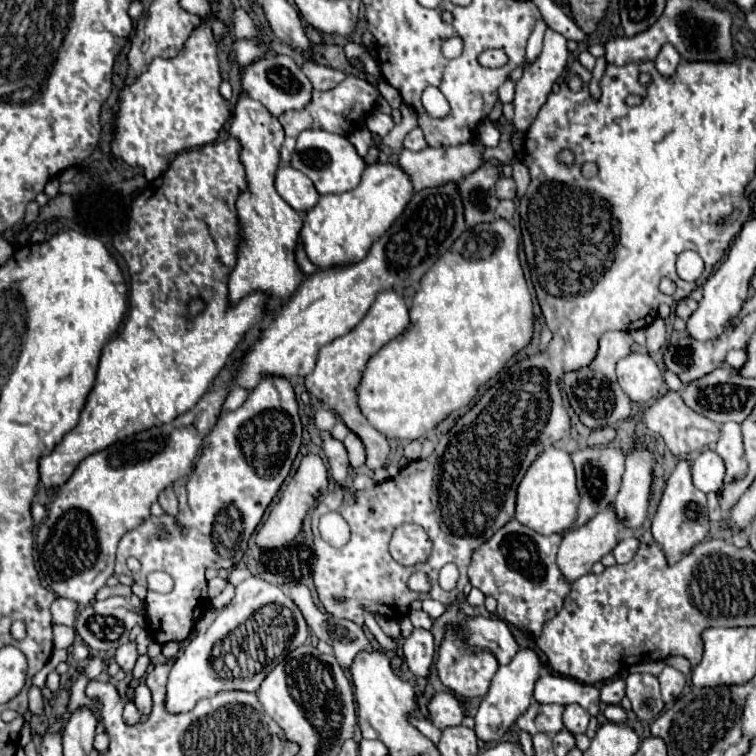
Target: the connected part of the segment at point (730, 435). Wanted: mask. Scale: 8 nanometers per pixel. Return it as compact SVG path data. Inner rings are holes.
M724 422L720 426L720 438L718 438L716 452L724 458L724 464L726 464L724 482L730 482L734 478L742 478L746 474L742 434L740 434L740 426L736 422Z

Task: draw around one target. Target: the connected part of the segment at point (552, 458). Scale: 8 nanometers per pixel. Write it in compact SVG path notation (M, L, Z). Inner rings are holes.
M546 448L526 470L516 490L516 514L514 518L524 526L530 526L538 534L554 534L570 528L576 520L578 490L570 454L560 448Z

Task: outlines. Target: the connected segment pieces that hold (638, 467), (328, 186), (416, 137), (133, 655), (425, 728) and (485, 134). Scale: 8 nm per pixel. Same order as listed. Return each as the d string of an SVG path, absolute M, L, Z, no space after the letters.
M642 446L626 456L626 472L622 478L622 488L614 500L614 510L618 518L622 518L626 528L640 528L646 510L648 510L648 496L650 496L650 482L652 482L652 458L650 452Z
M304 130L298 136L296 150L292 154L292 166L300 172L304 172L316 186L318 194L338 194L338 192L348 192L358 186L362 170L364 170L364 160L356 154L354 146L348 142L348 138L330 134L324 130Z
M414 128L412 132L408 132L408 136L404 138L404 148L408 148L408 150L414 150L414 152L418 152L418 150L424 150L428 144L424 142L424 134L422 134L422 128Z
M126 642L122 644L118 650L116 650L116 662L122 670L126 672L132 672L134 664L136 664L136 658L138 658L138 652L136 652L136 642Z
M410 716L408 720L410 720L410 724L412 724L414 728L418 728L428 740L432 740L434 744L438 744L438 740L440 740L440 730L438 730L436 726L432 726L426 718L414 718L414 716Z
M484 120L478 130L476 130L476 138L484 144L484 146L496 146L500 140L500 130L492 120Z

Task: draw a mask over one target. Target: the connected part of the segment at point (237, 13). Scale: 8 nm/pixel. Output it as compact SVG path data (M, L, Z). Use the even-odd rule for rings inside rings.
M234 8L232 26L234 26L234 34L238 40L252 40L258 36L254 22L242 8Z

